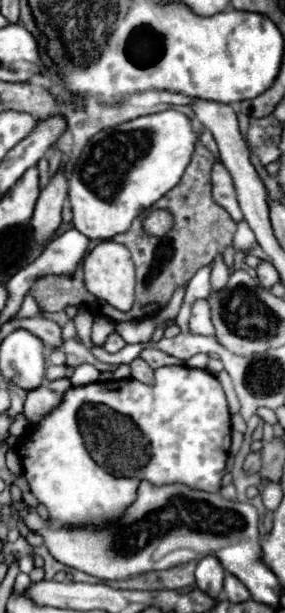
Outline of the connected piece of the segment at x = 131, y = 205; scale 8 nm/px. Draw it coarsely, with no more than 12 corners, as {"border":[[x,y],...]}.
{"border":[[177,110],[97,132],[67,180],[73,226],[111,240],[179,182]]}

